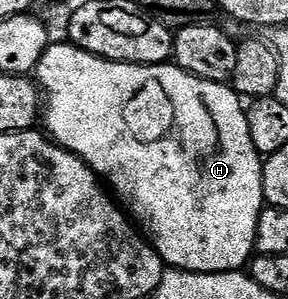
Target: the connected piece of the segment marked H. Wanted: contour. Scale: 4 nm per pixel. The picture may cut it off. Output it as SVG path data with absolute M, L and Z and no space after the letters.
M70 41L62 42L52 42L48 46L47 52L41 57L38 67L33 72L34 78L45 96L46 134L60 147L64 147L66 151L72 151L77 158L86 161L88 167L99 176L100 180L112 192L116 191L114 194L117 196L118 202L124 208L129 209L130 218L138 224L142 234L146 236L168 268L180 271L200 271L202 275L246 268L249 260L256 254L257 221L265 204L263 202L263 159L253 145L253 137L249 137L249 121L244 100L236 95L228 84L205 81L174 65L114 63L88 51L82 51L80 47Z

